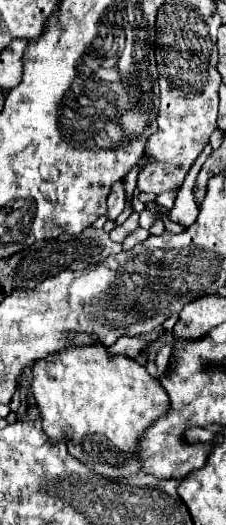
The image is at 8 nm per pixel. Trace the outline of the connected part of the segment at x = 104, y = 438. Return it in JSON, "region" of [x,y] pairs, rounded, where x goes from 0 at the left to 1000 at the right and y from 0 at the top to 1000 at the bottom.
{"region":[[[447,655],[323,659],[146,693],[146,750],[181,785],[190,819],[217,838],[288,842],[305,865],[465,910],[553,910],[624,903],[624,876],[606,865],[624,830],[677,804],[739,792],[757,762],[695,720],[668,720],[633,693],[562,678],[482,678]]]}

